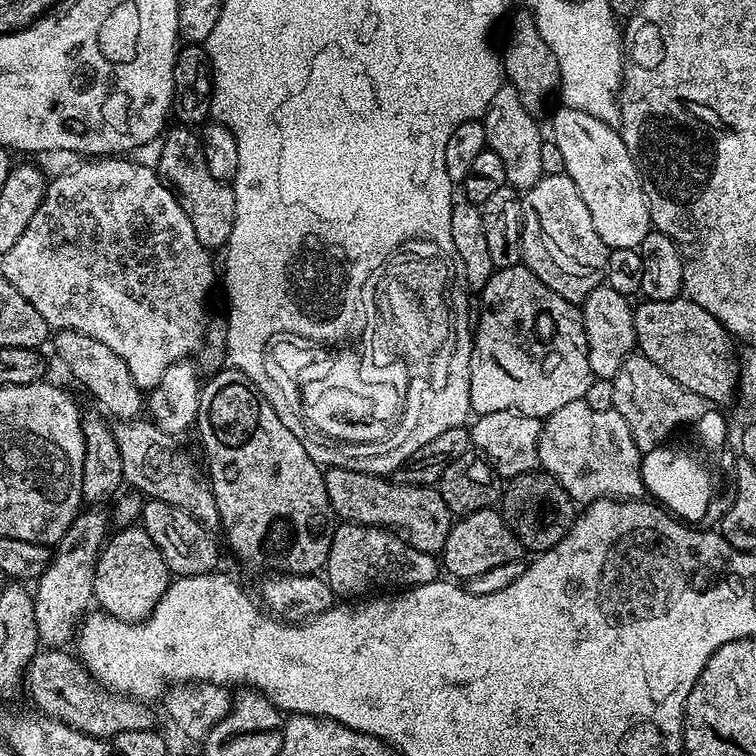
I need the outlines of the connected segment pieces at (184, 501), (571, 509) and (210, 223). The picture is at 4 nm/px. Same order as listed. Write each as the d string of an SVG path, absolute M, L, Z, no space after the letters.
M144 418L117 423L114 431L118 450L122 450L122 470L129 489L139 492L141 497L148 500L161 500L186 510L209 530L220 524L211 483L205 473L201 469L199 472L191 458L176 445L177 437L173 433L162 431Z
M530 470L511 477L503 485L498 508L521 545L525 549L533 548L536 554L545 552L559 542L572 529L578 515L577 505L568 491L543 470Z
M169 127L163 137L165 145L158 169L160 178L172 189L182 210L186 210L186 218L190 218L190 226L194 226L198 242L202 242L202 246L209 250L223 249L230 238L230 230L234 230L236 189L232 184L224 184L214 178L214 174L210 174L199 135L191 127L175 127Z

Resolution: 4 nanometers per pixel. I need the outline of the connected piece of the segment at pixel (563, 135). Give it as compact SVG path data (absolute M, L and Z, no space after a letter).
M563 106L552 116L550 140L562 152L565 173L578 186L590 218L594 218L594 230L607 248L639 249L642 238L653 231L652 215L648 209L648 196L644 192L644 181L636 169L626 142L613 125L602 122L591 114L582 114Z

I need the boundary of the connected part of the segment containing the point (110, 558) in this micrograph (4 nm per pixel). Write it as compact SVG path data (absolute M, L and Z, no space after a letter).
M143 526L121 528L109 535L106 543L100 549L100 557L96 563L94 574L94 600L109 616L116 616L119 620L145 620L158 606L158 602L166 594L170 583L170 565L165 552L160 550Z

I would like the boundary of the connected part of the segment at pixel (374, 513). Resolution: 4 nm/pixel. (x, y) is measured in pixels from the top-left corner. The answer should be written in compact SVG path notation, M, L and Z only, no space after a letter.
M345 468L327 469L324 472L324 485L326 486L326 494L332 503L333 513L341 521L370 524L395 530L397 533L403 534L408 543L413 544L418 550L433 554L443 553L446 538L454 523L454 517L452 511L446 506L439 487L426 484L397 484L392 478L374 476L370 472L355 472Z

